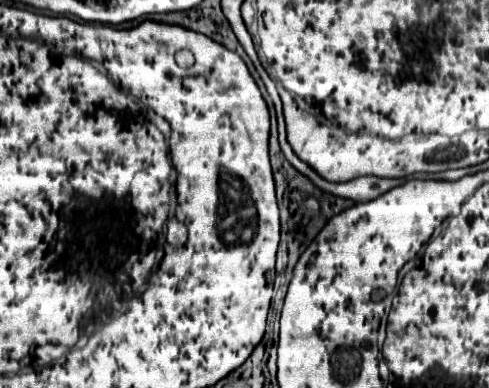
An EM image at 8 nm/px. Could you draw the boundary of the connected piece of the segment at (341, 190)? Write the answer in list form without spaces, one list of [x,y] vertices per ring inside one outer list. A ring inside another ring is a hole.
[[[278,118],[280,122],[280,146],[282,146],[282,152],[286,154],[288,162],[300,170],[304,176],[308,176],[320,190],[326,190],[334,196],[342,196],[342,198],[350,198],[354,202],[368,202],[368,200],[374,200],[378,198],[380,194],[388,192],[390,188],[402,184],[402,180],[388,180],[388,178],[376,178],[376,176],[362,176],[362,178],[356,178],[356,180],[350,180],[350,182],[340,182],[340,184],[334,184],[334,182],[328,182],[324,180],[322,176],[318,176],[306,162],[302,162],[290,148],[290,144],[286,142],[286,130],[282,126],[282,118]]]

